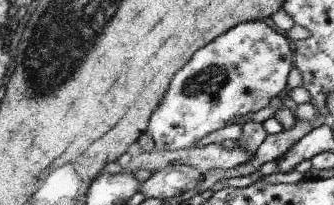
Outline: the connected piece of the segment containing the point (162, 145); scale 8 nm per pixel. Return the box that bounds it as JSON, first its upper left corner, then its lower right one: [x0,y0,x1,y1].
[147,21,294,151]

